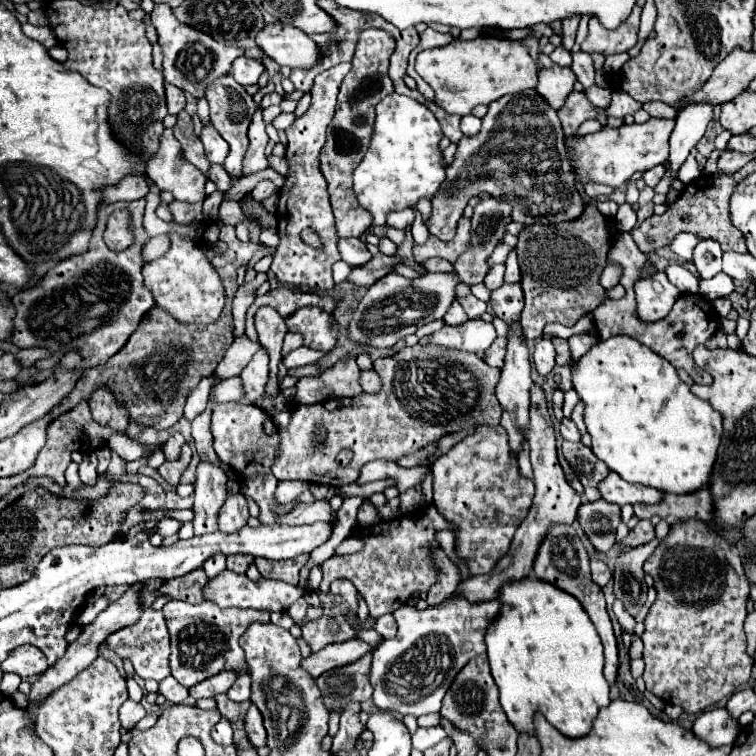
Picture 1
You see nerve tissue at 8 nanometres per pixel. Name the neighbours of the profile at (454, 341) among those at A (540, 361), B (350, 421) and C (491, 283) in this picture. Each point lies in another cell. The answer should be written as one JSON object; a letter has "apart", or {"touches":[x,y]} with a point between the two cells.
{"A":"apart","B":{"touches":[448,347]},"C":"apart"}

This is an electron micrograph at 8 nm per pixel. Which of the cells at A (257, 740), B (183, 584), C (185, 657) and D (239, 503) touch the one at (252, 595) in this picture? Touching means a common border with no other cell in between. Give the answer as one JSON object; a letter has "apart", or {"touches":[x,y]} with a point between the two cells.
{"A":"apart","B":{"touches":[201,589]},"C":{"touches":[236,607]},"D":"apart"}

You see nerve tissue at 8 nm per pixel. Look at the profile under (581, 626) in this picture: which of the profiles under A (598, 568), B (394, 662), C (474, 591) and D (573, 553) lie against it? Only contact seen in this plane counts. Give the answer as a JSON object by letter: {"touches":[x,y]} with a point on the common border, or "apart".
{"A":"apart","B":{"touches":[492,623]},"C":{"touches":[512,582]},"D":{"touches":[585,614]}}

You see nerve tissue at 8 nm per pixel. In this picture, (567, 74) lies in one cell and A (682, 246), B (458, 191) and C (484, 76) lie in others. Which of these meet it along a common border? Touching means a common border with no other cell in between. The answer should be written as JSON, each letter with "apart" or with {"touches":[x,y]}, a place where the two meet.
{"A":"apart","B":{"touches":[543,101]},"C":{"touches":[537,78]}}

